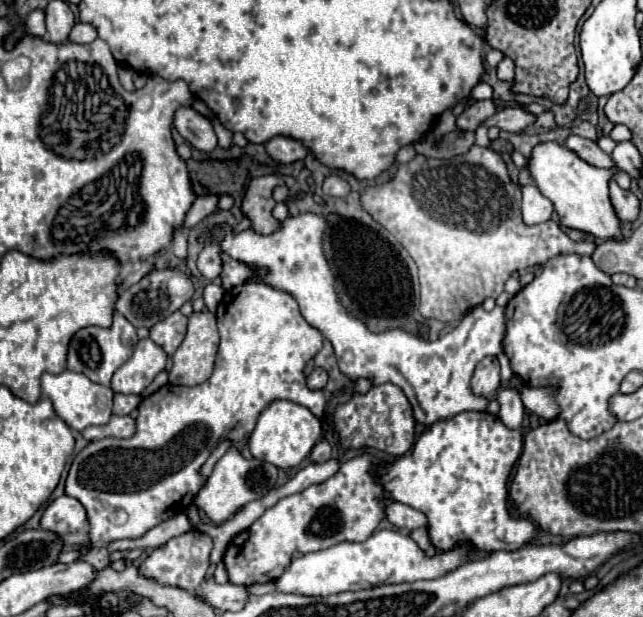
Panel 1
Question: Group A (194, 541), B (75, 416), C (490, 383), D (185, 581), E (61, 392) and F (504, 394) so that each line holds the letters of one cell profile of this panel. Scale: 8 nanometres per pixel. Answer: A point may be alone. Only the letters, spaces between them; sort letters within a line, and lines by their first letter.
A D
B E
C
F

